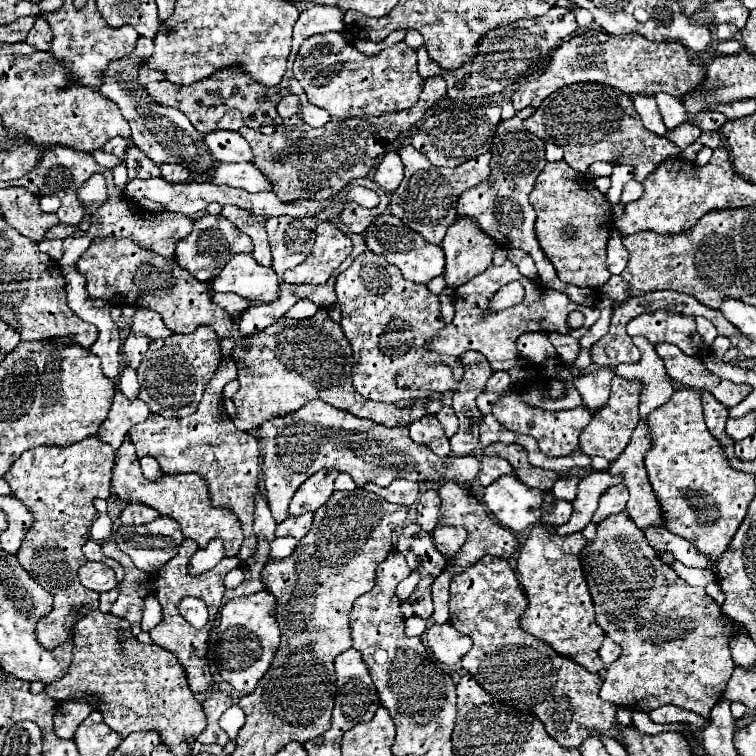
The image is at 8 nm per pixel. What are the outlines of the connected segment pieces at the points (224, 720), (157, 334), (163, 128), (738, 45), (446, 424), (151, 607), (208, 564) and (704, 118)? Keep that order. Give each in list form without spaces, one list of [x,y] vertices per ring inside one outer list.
[[[232,704],[220,718],[220,726],[226,730],[230,740],[236,740],[236,734],[242,728],[242,724],[244,724],[244,712],[236,704]]]
[[[137,308],[136,314],[132,318],[130,334],[144,334],[144,336],[148,336],[150,342],[172,336],[172,332],[166,328],[160,315],[148,308]]]
[[[140,36],[136,40],[136,48],[132,50],[132,54],[122,56],[118,60],[112,60],[108,64],[108,68],[102,72],[102,76],[100,76],[102,84],[98,86],[98,92],[102,96],[106,96],[108,100],[112,100],[114,104],[118,104],[122,116],[128,120],[128,124],[132,128],[132,142],[152,162],[156,162],[156,164],[178,162],[178,164],[184,164],[188,168],[192,168],[196,164],[200,166],[200,162],[202,162],[202,168],[212,168],[212,164],[216,164],[216,160],[212,158],[212,154],[208,152],[208,148],[204,144],[204,134],[194,130],[190,120],[180,110],[156,104],[148,96],[146,88],[138,82],[138,70],[152,56],[152,46],[154,46],[154,42],[150,38]]]
[[[736,38],[734,40],[726,40],[726,42],[720,42],[716,46],[716,52],[722,54],[722,56],[728,56],[728,54],[738,54],[738,52],[744,52],[746,48],[742,46],[742,42],[738,42]]]
[[[444,406],[436,414],[436,418],[440,420],[440,424],[442,424],[442,428],[444,428],[444,432],[446,432],[448,438],[452,438],[458,432],[458,418],[456,418],[456,412],[454,412],[452,406]]]
[[[148,598],[143,606],[141,629],[150,632],[154,626],[158,626],[162,622],[162,608],[160,602],[156,598]]]
[[[214,538],[208,542],[206,548],[198,550],[192,560],[190,560],[190,572],[200,574],[200,572],[208,572],[210,568],[214,568],[220,560],[224,558],[224,546],[220,538]]]
[[[706,110],[706,112],[696,114],[696,124],[700,124],[700,128],[702,128],[704,132],[718,130],[726,120],[728,120],[728,118],[726,118],[724,114],[720,114],[720,112],[710,112],[710,110]]]

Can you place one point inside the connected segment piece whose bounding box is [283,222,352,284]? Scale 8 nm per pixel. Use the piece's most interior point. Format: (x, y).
(331, 248)

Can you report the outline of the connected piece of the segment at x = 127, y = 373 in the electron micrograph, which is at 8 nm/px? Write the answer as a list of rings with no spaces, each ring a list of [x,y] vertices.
[[[125,367],[122,374],[120,374],[120,392],[128,398],[128,400],[136,400],[138,398],[138,390],[140,390],[140,384],[138,384],[138,378],[136,378],[136,372],[130,367]]]

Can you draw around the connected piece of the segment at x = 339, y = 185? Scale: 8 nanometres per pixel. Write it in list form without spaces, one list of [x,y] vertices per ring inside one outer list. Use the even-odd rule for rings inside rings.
[[[430,76],[424,82],[424,90],[416,106],[400,112],[386,112],[382,116],[358,116],[358,118],[334,118],[322,128],[312,128],[300,118],[300,102],[292,104],[290,96],[282,100],[284,122],[270,136],[260,134],[248,126],[242,126],[238,132],[246,138],[252,148],[252,164],[264,172],[272,184],[272,192],[282,202],[294,202],[300,198],[308,200],[332,200],[342,192],[350,182],[366,178],[374,168],[374,162],[386,148],[398,138],[400,132],[408,130],[418,122],[424,112],[446,94],[446,80],[442,76]],[[298,110],[298,116],[292,118]]]

